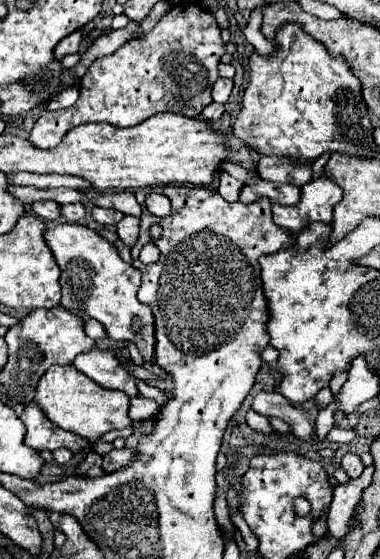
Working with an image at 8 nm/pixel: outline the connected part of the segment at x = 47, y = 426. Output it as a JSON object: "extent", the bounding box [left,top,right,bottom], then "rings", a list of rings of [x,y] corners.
{"extent":[20,403,90,453],"rings":[[[34,403],[26,405],[20,419],[26,425],[24,443],[36,451],[54,451],[66,447],[72,453],[80,453],[86,449],[86,445],[90,447],[90,441],[70,431],[62,431],[60,427],[54,427],[54,423],[50,423]]]}

